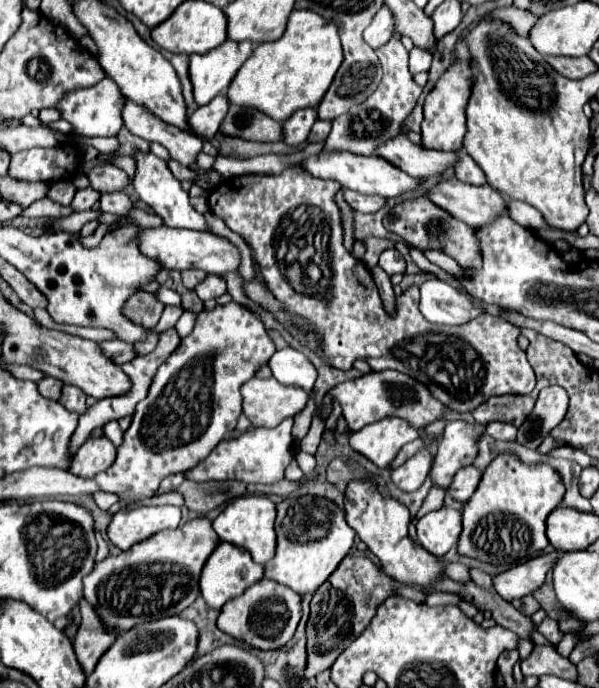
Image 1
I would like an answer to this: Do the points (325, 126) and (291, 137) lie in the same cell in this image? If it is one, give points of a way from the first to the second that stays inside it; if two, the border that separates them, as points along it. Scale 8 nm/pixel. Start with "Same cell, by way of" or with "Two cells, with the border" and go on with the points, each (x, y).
Two cells, with the border (308, 142), (312, 126), (315, 124), (315, 121), (318, 121), (318, 119)

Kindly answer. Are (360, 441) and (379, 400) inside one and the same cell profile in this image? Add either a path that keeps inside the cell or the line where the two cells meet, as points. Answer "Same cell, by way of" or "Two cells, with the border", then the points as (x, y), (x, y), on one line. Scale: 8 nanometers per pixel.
Two cells, with the border (349, 432), (359, 431), (359, 429), (366, 427), (369, 423), (375, 423), (375, 421), (392, 416), (406, 419), (413, 427), (419, 430)

